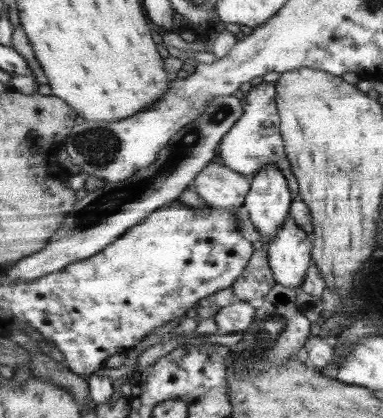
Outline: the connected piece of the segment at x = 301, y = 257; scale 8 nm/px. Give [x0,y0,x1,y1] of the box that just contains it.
[265,217,313,288]

